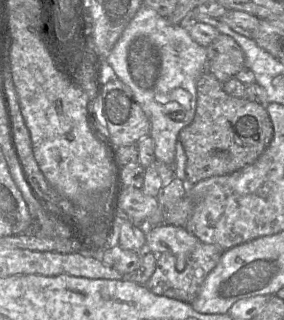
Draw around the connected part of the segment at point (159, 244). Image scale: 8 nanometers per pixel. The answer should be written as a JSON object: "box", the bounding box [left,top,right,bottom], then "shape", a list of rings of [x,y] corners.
{"box":[145,223,200,271],"shape":[[[162,223],[145,233],[145,247],[153,253],[168,252],[176,257],[176,269],[183,271],[188,257],[200,240],[184,227]]]}

